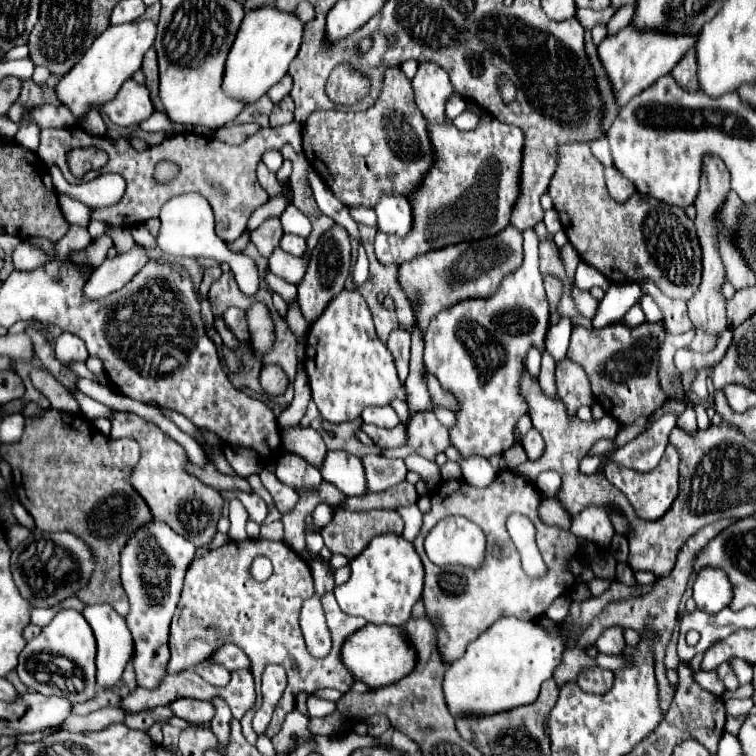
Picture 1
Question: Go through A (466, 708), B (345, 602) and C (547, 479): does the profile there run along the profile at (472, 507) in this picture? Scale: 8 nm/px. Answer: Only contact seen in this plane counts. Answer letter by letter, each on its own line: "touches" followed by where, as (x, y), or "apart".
A: touches (487, 629)
B: touches (422, 565)
C: touches (538, 488)

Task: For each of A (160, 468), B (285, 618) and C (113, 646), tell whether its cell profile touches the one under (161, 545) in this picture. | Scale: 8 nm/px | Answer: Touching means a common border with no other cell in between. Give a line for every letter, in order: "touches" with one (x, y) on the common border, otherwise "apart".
A: touches (175, 531)
B: touches (173, 615)
C: touches (131, 636)

